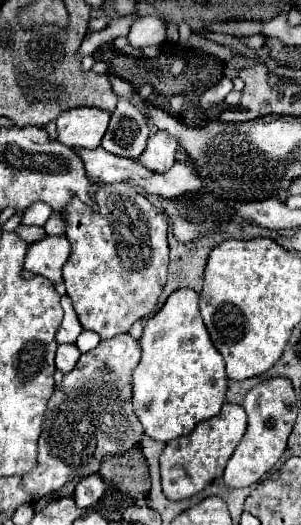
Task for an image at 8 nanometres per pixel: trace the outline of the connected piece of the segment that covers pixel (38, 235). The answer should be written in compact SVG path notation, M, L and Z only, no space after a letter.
M18 225L18 227L16 227L16 235L18 235L20 239L24 239L26 243L36 243L36 241L40 241L42 237L46 237L46 233L44 233L42 227L28 227L28 225Z

